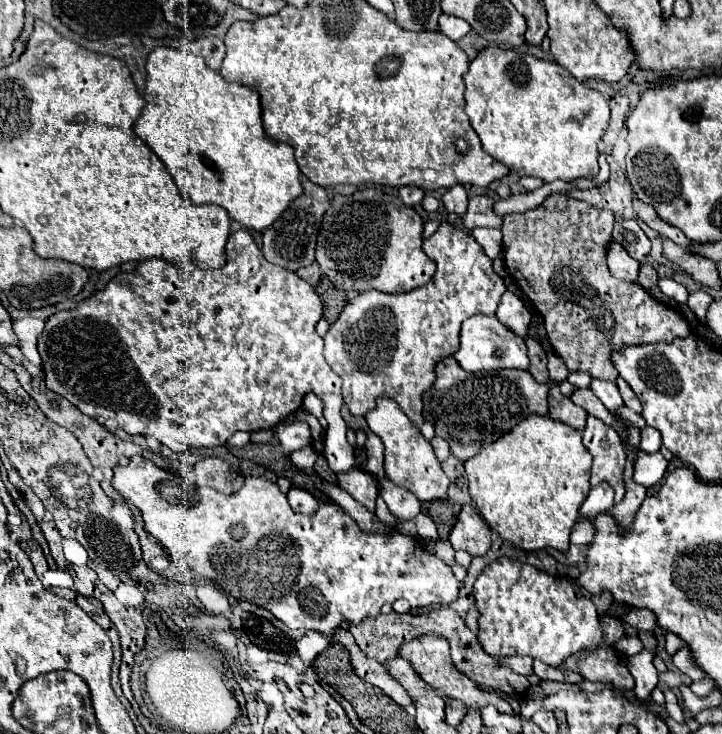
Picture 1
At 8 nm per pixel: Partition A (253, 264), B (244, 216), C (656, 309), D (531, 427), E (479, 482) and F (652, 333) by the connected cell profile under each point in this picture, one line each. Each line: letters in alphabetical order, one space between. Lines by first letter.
A
B
C F
D E

